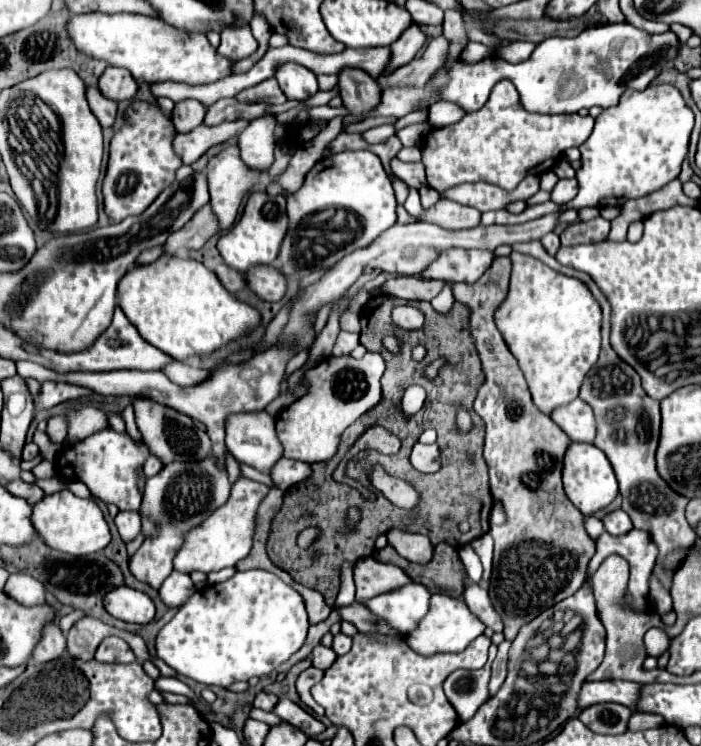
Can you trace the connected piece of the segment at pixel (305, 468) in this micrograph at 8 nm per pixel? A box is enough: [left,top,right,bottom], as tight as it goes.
[271,458,311,490]

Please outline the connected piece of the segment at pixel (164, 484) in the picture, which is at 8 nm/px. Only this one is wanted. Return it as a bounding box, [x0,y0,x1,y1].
[129,456,231,590]

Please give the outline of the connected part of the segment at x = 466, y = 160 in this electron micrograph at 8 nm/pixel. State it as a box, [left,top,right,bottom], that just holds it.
[423,80,593,190]

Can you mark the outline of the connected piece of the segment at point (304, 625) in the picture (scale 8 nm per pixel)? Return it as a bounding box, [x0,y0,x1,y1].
[155,570,309,688]

